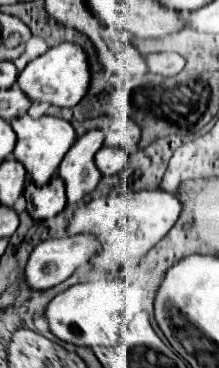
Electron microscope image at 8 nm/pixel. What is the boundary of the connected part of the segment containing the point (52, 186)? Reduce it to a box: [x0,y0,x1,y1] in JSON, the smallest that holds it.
[23,176,67,220]

